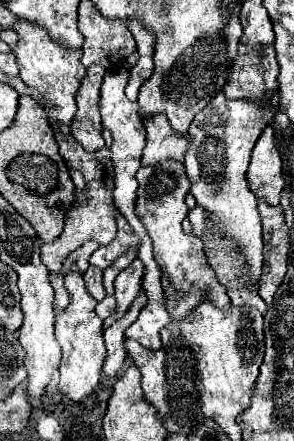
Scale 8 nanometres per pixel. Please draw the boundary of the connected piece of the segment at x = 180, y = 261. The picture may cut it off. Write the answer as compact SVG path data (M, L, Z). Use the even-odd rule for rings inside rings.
M168 158L154 166L140 166L140 170L136 172L136 180L140 184L138 198L136 198L136 214L138 218L142 218L142 224L146 226L154 242L156 262L168 272L172 284L180 290L178 302L172 302L172 300L166 302L170 316L182 322L204 300L210 300L220 310L228 308L230 298L226 294L226 286L216 280L216 272L208 266L208 260L202 250L202 240L194 234L184 234L182 230L182 220L188 216L188 206L184 198L190 192L190 178L186 174L184 164Z

